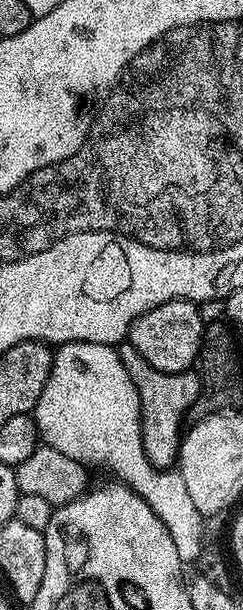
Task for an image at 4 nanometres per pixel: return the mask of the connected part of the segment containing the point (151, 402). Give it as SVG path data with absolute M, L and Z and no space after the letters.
M124 342L118 351L122 358L122 366L126 366L126 374L131 391L140 399L138 411L141 422L141 440L146 458L153 469L168 470L177 463L180 454L182 429L186 424L188 411L200 393L200 378L195 371L163 372L154 370L134 346Z

